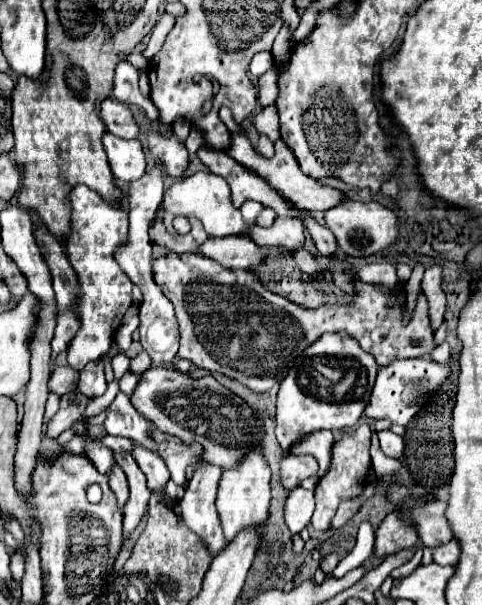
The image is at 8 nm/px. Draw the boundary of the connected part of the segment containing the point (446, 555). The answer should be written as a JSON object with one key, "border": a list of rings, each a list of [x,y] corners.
{"border":[[[451,540],[451,542],[443,544],[443,546],[433,548],[433,562],[441,564],[441,566],[447,566],[447,564],[455,566],[457,558],[459,558],[459,544],[457,544],[457,540]]]}

